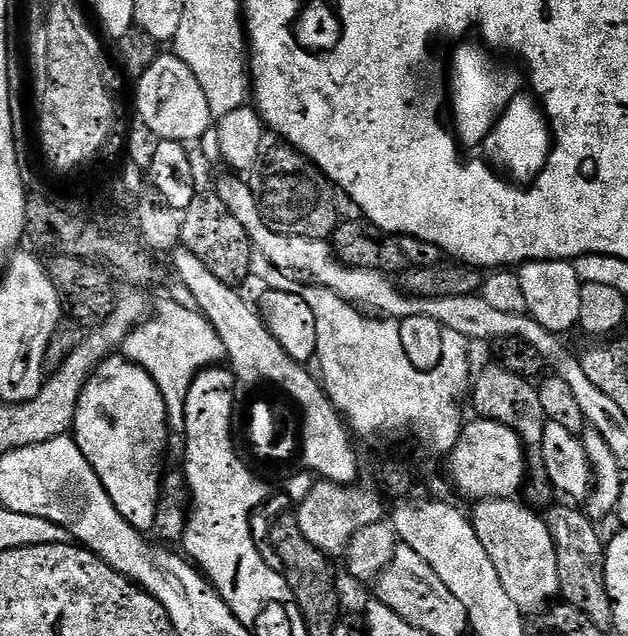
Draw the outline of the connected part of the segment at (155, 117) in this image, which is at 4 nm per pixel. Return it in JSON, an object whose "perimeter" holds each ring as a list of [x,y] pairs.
{"perimeter":[[[171,52],[160,53],[155,62],[148,62],[148,70],[137,80],[134,113],[157,134],[162,141],[190,144],[203,138],[213,126],[213,115],[205,98],[205,91],[193,74]]]}

